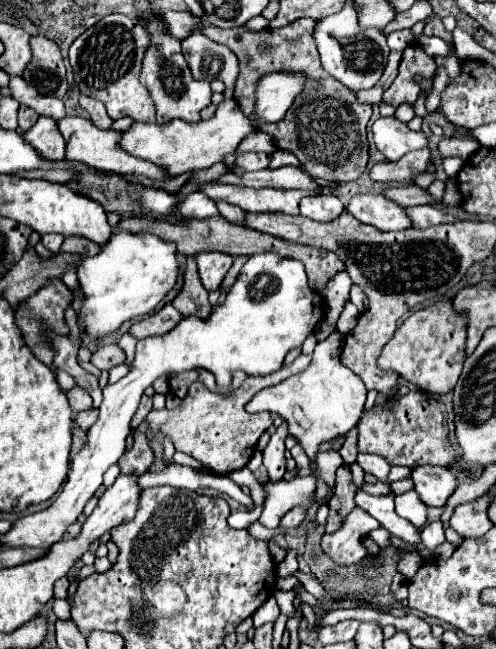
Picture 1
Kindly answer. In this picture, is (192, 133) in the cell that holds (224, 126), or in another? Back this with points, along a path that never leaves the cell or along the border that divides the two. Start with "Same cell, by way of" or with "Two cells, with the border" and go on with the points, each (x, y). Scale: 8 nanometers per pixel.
Same cell, by way of (208, 128)

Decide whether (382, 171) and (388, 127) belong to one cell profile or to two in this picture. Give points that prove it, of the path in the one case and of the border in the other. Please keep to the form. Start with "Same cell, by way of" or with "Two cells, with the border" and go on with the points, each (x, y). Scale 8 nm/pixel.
Two cells, with the border (385, 159), (387, 159), (388, 161), (397, 161), (399, 160), (399, 158), (402, 158), (407, 152), (412, 152), (413, 150), (418, 150), (427, 147)

